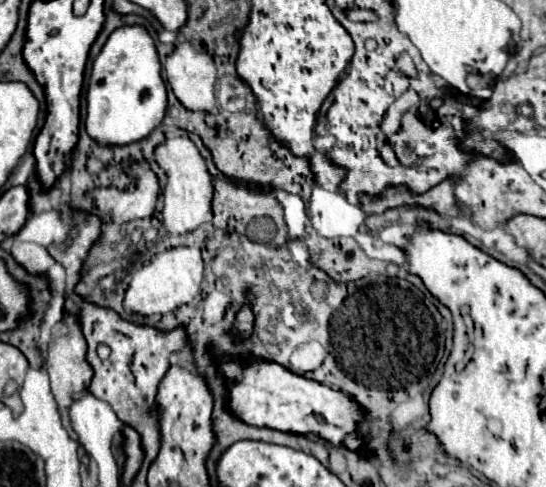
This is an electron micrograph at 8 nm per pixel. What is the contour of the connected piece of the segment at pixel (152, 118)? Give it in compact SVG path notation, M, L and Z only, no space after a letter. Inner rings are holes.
M143 27L115 29L93 63L89 89L87 89L87 119L85 119L87 135L103 147L129 145L129 143L141 141L155 127L159 127L165 115L165 107L167 107L167 89L161 79L161 63L159 63L157 49L153 45L151 35Z

